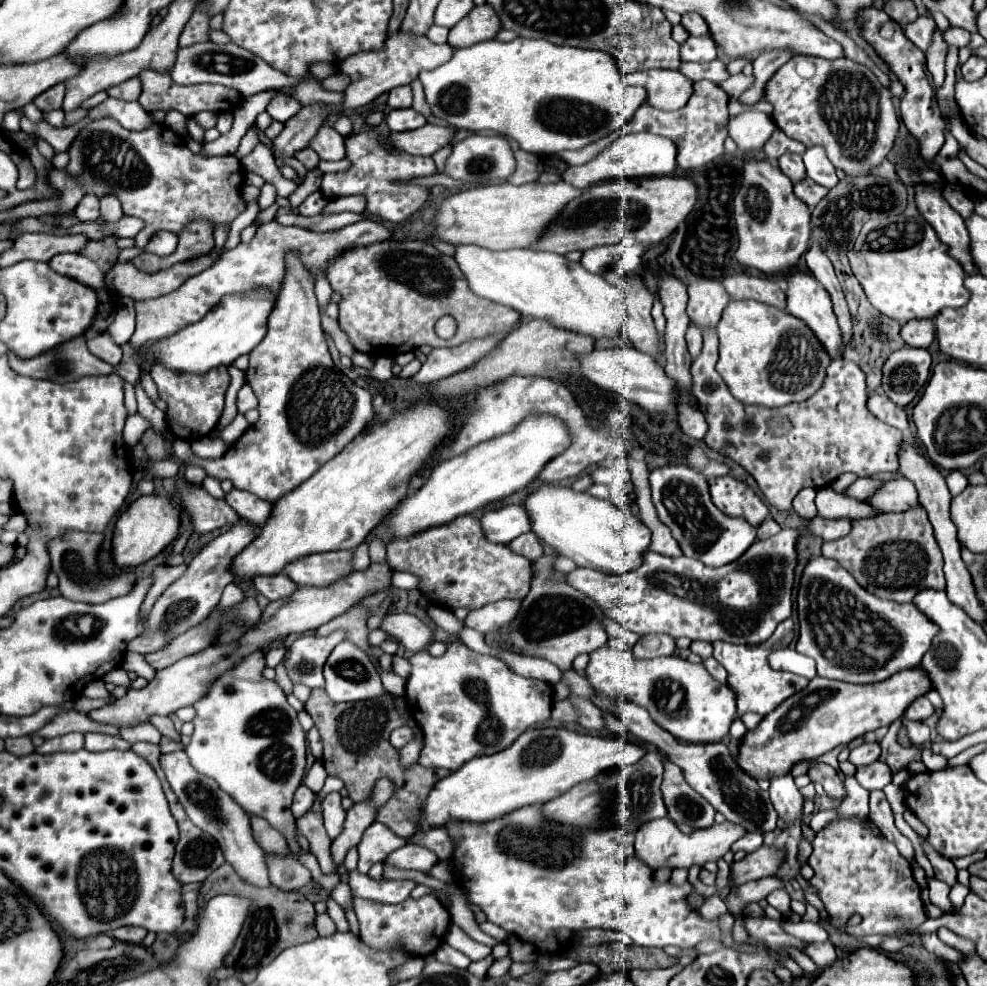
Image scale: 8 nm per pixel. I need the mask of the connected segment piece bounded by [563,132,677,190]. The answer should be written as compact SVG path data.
M641 132L641 134L625 134L617 138L611 146L607 146L603 152L599 152L591 162L583 166L571 166L563 172L563 180L573 184L575 188L589 188L593 184L599 184L603 180L617 180L617 178L641 178L641 176L667 176L673 174L677 168L675 162L677 148L675 144L665 138L657 136L651 132Z

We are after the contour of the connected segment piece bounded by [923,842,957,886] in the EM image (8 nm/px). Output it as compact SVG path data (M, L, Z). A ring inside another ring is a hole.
M923 842L923 852L935 870L935 878L953 886L957 882L957 868L953 866L953 862L949 858L941 858L941 854L937 854L933 846L927 846L927 842Z

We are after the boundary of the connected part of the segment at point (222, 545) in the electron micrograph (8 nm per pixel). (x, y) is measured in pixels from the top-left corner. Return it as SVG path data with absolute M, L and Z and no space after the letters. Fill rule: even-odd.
M243 520L241 524L233 526L231 530L227 530L225 534L221 534L219 538L215 538L207 546L203 546L199 550L199 554L191 560L187 572L157 598L157 602L153 604L153 610L147 618L149 630L145 630L145 634L131 640L129 650L135 650L139 654L149 654L153 650L161 650L161 646L165 646L165 642L171 642L179 634L183 634L189 628L203 622L209 616L209 610L213 610L217 606L217 602L221 600L223 588L229 582L233 582L233 574L229 570L233 558L249 542L253 542L253 538L255 538L255 528Z

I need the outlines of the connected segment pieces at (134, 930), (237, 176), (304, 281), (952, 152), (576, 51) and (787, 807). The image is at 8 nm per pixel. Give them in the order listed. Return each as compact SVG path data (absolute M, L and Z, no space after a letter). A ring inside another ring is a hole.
M123 926L123 928L117 928L111 932L115 940L121 940L121 942L129 942L129 944L141 944L141 940L145 938L147 930L145 928L137 928L137 926Z
M103 118L87 124L73 144L69 146L69 164L67 164L67 174L87 192L99 190L103 194L97 194L97 198L105 194L113 194L121 200L123 212L127 216L137 216L147 222L147 234L137 234L135 246L145 248L149 240L161 232L173 232L181 234L183 228L193 222L193 220L209 220L213 226L229 226L243 210L245 204L241 200L241 184L243 184L243 166L235 156L197 156L193 154L185 138L169 130L165 124L151 124L145 130L127 130L123 128L117 120Z
M297 252L285 254L285 284L269 316L267 336L249 354L247 384L259 400L259 420L217 460L195 458L189 442L175 438L173 454L187 466L199 464L217 480L231 480L233 488L247 490L275 504L285 492L309 480L325 462L337 456L373 418L371 392L357 386L331 360L321 328L315 280Z
M947 130L945 132L945 144L941 148L941 158L957 158L957 152L959 152L959 142L953 138L953 134Z
M515 38L511 42L499 42L499 40L485 40L485 42L479 42L479 44L473 44L469 48L461 48L461 50L455 50L453 58L445 64L441 64L439 68L435 70L429 70L429 72L421 72L419 74L419 80L423 82L423 88L425 88L425 98L427 98L427 104L431 106L431 112L437 116L437 118L443 118L447 120L451 126L457 126L457 128L465 128L465 130L493 130L497 134L505 134L505 136L511 136L519 142L519 146L525 150L525 152L533 152L533 154L557 154L561 150L579 150L591 142L597 142L599 138L619 130L633 114L635 110L645 102L647 94L645 94L645 88L635 88L635 86L629 86L621 72L617 70L617 64L613 62L613 56L609 56L607 52L601 52L601 50L587 50L587 48L573 48L573 46L557 46L557 44L551 44L549 40L531 40L531 38Z
M783 774L783 778L773 778L773 782L769 786L769 794L771 794L771 802L781 820L793 822L793 820L801 818L803 796L797 790L791 774Z

